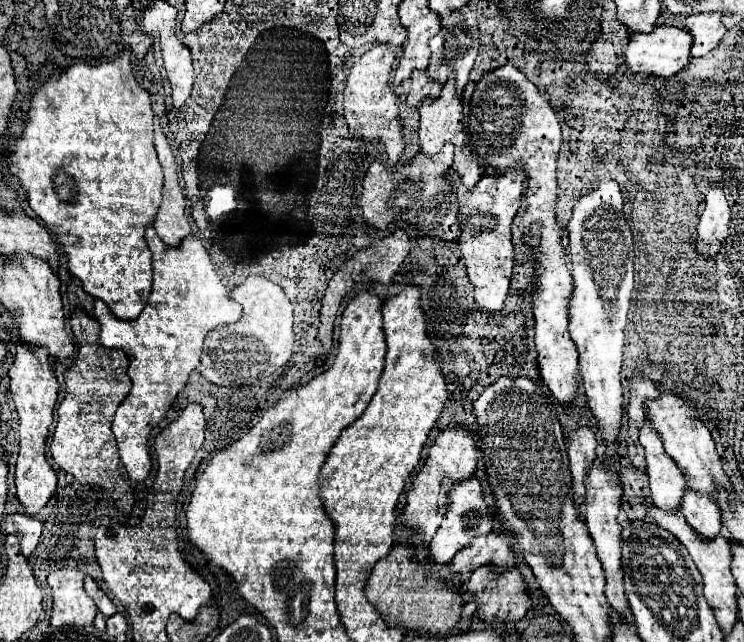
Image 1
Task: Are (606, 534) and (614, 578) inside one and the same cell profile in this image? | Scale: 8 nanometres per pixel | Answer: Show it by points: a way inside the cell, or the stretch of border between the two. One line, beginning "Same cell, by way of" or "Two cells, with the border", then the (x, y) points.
Same cell, by way of (613, 556)

